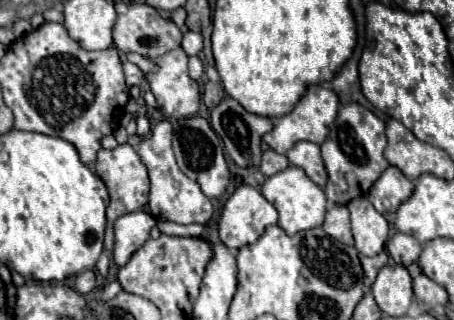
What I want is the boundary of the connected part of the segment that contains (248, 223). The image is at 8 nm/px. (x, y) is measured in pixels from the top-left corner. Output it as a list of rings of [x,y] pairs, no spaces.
[[[240,185],[226,201],[220,217],[220,239],[232,251],[260,239],[268,225],[278,221],[278,211],[264,195],[250,187]]]

